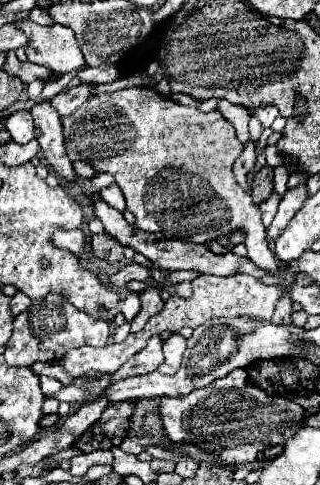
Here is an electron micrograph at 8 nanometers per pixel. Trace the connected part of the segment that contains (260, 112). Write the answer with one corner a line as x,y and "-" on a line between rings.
266,105
266,107
256,107
250,113
260,119
264,128
269,128
274,122
274,119
276,119
276,115
278,115
278,109
272,107
272,105

